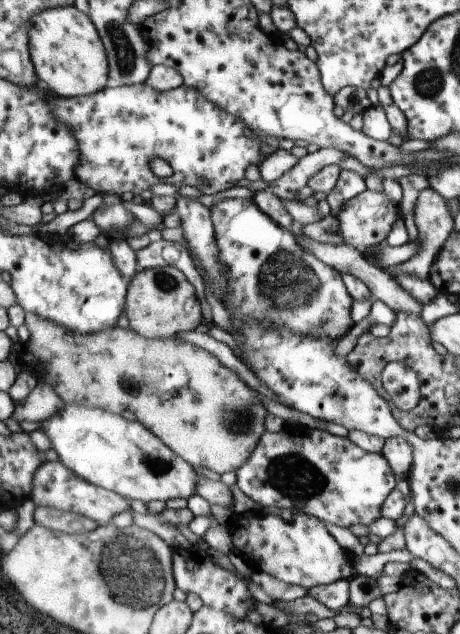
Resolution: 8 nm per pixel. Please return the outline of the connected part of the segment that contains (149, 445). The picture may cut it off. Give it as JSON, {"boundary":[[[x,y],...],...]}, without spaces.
{"boundary":[[[66,402],[64,409],[51,420],[42,423],[43,432],[49,437],[60,461],[85,480],[119,493],[128,499],[139,499],[144,503],[152,500],[170,500],[184,497],[190,500],[199,492],[201,477],[196,474],[194,465],[179,456],[162,438],[159,438],[140,420],[128,420],[119,413],[104,408],[90,407],[80,403]]]}

